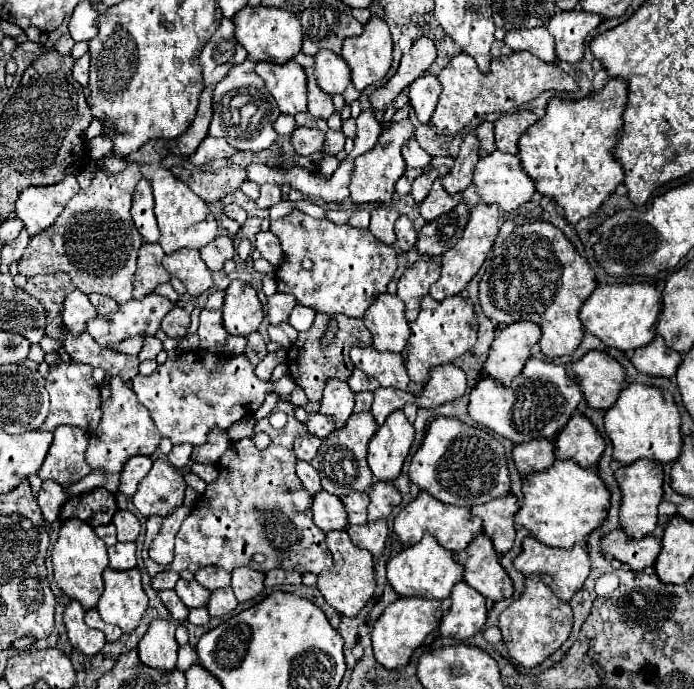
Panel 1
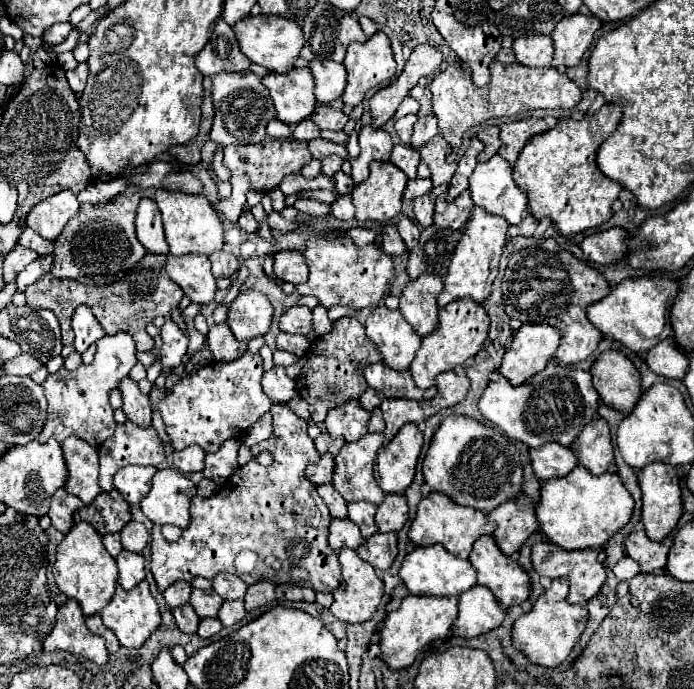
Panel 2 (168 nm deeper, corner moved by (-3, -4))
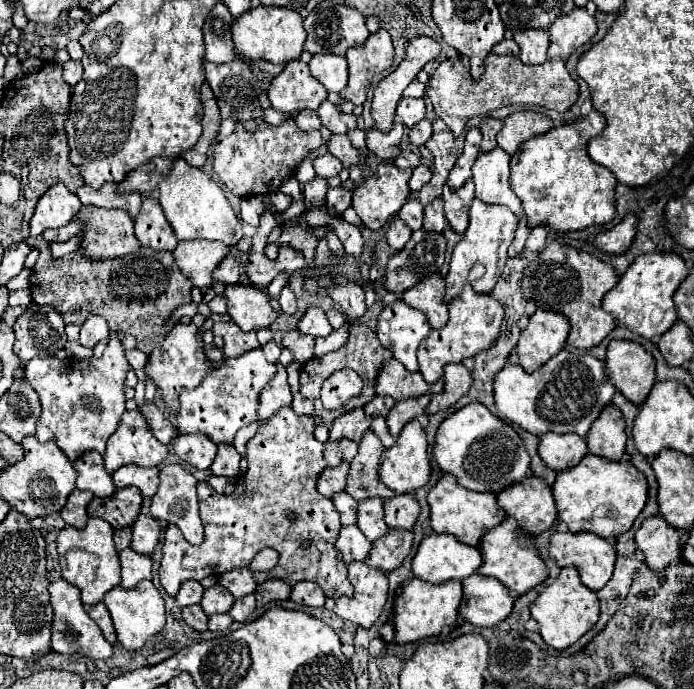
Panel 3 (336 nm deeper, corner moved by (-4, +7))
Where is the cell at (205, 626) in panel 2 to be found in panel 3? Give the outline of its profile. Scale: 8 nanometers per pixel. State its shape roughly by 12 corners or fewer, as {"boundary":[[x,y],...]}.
{"boundary":[[230,614],[210,616],[210,630],[226,630],[234,620]]}

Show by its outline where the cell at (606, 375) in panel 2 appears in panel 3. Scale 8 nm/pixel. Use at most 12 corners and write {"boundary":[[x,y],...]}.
{"boundary":[[612,340],[606,376],[634,404],[656,382],[640,344]]}

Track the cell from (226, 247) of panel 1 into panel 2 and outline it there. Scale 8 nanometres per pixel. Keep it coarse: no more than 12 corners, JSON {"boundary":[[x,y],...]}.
{"boundary":[[225,251],[209,255],[215,277],[231,277],[237,257]]}

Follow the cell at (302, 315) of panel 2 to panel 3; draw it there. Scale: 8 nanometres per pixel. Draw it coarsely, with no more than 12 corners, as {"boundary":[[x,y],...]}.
{"boundary":[[310,306],[298,330],[318,338],[332,326],[322,308]]}

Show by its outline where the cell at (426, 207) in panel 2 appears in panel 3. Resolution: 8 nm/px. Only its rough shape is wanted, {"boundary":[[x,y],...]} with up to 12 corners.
{"boundary":[[442,200],[424,208],[424,228],[444,232],[448,220]]}

